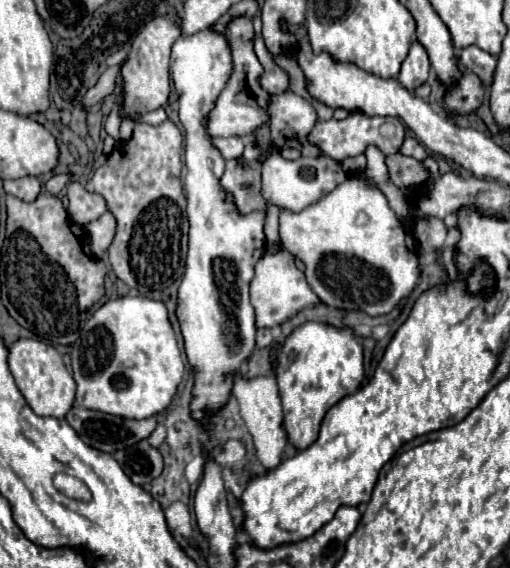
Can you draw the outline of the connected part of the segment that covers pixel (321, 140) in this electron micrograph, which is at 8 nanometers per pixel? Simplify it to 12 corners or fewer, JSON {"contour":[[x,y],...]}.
{"contour":[[350,114],[318,122],[308,142],[342,162],[376,144],[396,154],[398,118]]}

